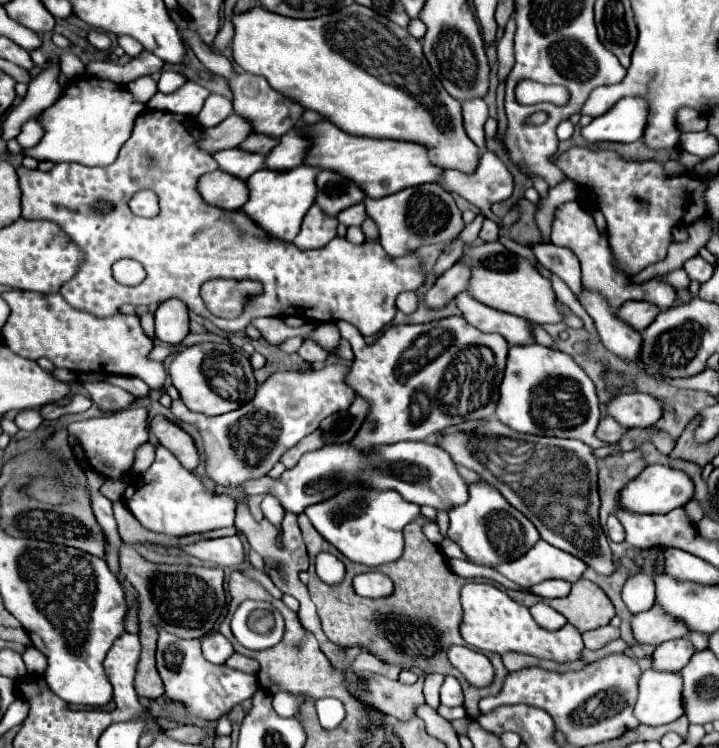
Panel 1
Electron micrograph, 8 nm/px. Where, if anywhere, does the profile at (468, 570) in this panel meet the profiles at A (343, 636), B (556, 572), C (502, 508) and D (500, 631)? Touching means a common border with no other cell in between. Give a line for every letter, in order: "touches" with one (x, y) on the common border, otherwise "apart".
A: touches (451, 569)
B: touches (508, 578)
C: touches (480, 565)
D: touches (487, 580)

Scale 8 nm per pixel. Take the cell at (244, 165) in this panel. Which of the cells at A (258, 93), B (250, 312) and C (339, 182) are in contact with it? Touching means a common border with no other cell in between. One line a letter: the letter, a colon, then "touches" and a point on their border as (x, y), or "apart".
A: apart
B: touches (215, 161)
C: apart

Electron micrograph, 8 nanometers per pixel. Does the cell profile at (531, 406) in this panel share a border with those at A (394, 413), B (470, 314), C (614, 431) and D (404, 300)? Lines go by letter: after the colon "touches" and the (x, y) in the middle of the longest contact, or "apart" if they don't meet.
A: touches (500, 381)
B: touches (520, 345)
C: touches (595, 432)
D: apart

